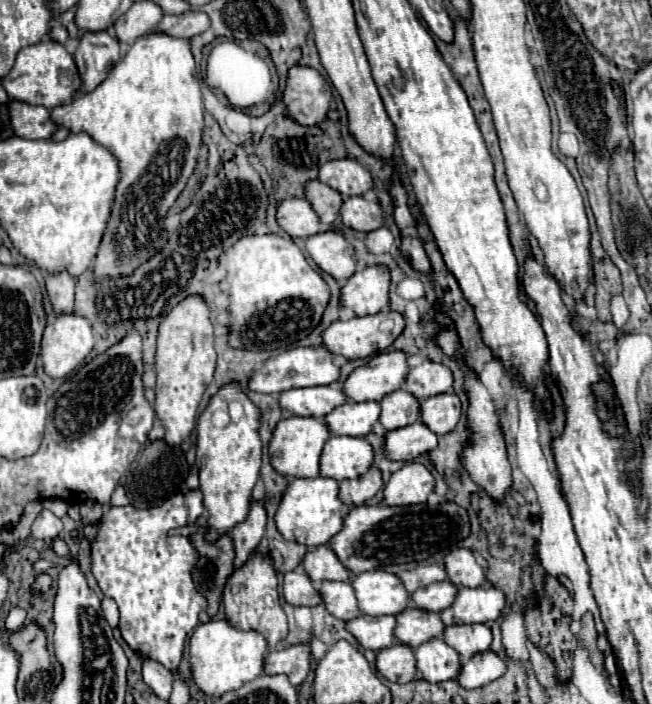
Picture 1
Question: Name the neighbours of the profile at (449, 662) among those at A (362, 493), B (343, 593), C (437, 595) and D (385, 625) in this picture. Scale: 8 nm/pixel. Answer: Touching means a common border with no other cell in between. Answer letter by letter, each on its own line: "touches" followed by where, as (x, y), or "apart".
A: apart
B: apart
C: apart
D: apart

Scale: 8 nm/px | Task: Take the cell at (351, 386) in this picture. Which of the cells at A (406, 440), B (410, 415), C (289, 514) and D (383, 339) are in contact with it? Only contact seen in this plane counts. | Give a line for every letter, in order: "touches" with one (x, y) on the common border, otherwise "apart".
A: apart
B: touches (390, 393)
C: apart
D: touches (380, 352)

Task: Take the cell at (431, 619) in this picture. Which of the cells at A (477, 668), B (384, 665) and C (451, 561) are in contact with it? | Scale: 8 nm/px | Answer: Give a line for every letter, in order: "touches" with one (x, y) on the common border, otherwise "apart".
A: apart
B: touches (406, 645)
C: apart

